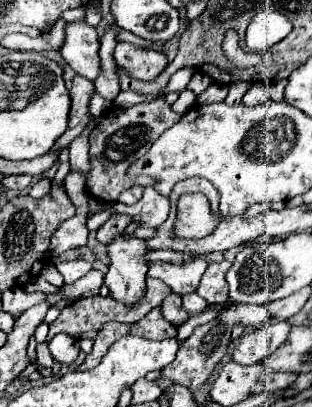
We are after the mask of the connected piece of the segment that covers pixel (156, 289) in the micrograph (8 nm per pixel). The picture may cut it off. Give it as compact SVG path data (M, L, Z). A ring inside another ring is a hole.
M146 278L146 292L144 296L134 304L134 306L126 306L124 302L116 300L114 296L88 296L88 298L80 298L80 300L74 300L72 302L72 312L60 312L60 316L50 324L50 332L48 332L48 338L52 338L54 334L58 332L64 332L68 336L72 336L74 340L84 340L84 338L94 338L96 332L102 328L104 322L110 322L110 320L118 320L118 322L136 322L140 318L144 318L152 308L160 306L164 296L170 292L170 288L162 282L162 280L156 280L156 278Z

